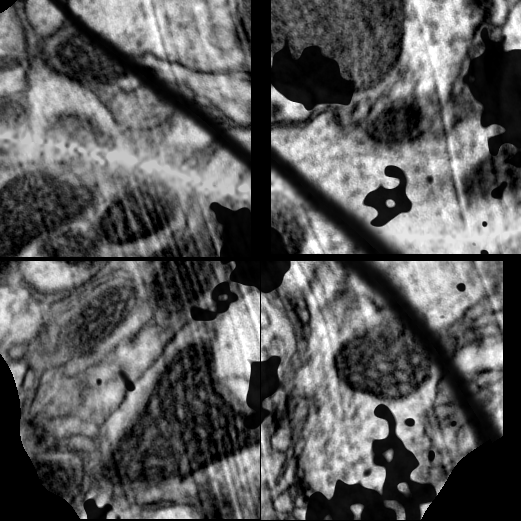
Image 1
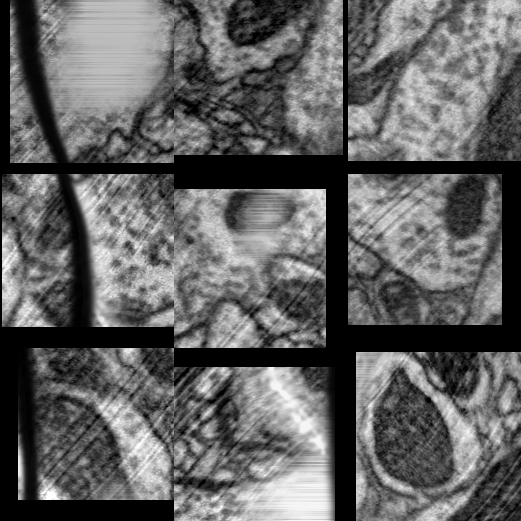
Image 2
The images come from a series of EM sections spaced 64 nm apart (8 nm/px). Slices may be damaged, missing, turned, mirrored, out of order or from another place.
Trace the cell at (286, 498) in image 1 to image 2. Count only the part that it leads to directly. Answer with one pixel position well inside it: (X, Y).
(204, 469)

